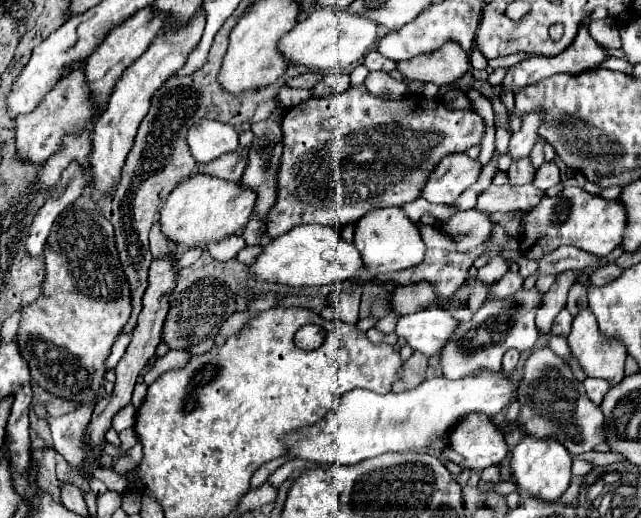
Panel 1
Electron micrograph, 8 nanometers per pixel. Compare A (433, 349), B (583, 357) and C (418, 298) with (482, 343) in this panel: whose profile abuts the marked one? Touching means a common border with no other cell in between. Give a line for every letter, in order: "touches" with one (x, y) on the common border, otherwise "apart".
A: touches (449, 341)
B: apart
C: apart

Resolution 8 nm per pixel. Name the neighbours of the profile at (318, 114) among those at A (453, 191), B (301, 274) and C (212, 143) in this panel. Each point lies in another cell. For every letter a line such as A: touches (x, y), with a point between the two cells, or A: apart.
A: touches (436, 166)
B: touches (305, 224)
C: apart

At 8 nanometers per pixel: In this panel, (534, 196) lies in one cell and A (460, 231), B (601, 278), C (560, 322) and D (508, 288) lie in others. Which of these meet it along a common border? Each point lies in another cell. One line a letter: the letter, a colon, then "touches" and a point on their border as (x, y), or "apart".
A: touches (482, 210)
B: apart
C: apart
D: apart

